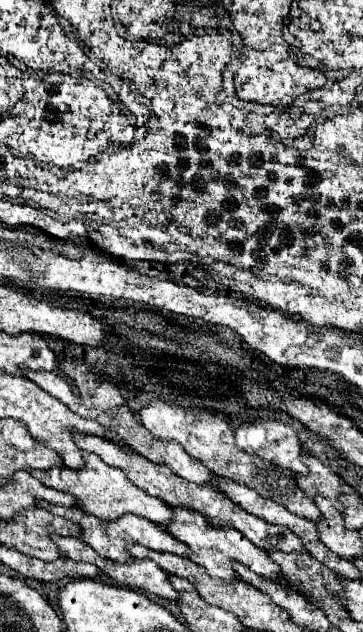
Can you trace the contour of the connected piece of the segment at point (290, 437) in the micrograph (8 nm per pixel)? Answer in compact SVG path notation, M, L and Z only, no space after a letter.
M267 419L241 425L235 431L235 441L237 447L249 455L257 455L297 475L309 475L309 469L301 463L303 445L299 435L281 421Z

